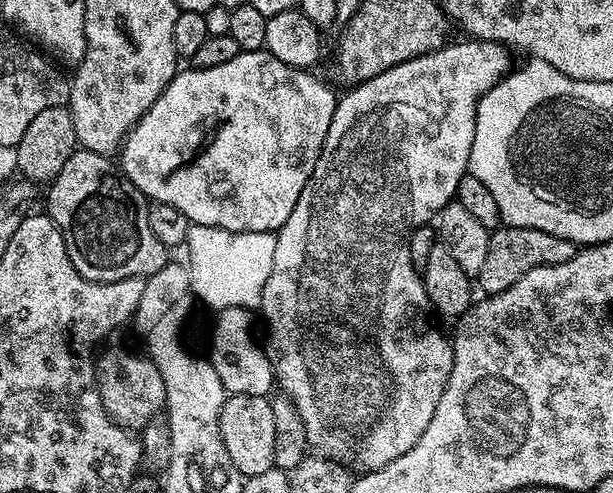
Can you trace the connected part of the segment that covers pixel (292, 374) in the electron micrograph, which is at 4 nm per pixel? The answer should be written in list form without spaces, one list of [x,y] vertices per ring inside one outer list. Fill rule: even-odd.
[[[450,41],[440,50],[433,50],[429,54],[421,54],[418,58],[395,64],[366,82],[356,83],[345,95],[342,93],[338,97],[335,116],[331,120],[331,128],[327,128],[319,160],[303,192],[299,192],[299,200],[295,200],[291,216],[287,216],[281,229],[276,231],[277,243],[271,264],[271,276],[267,276],[259,307],[260,313],[265,313],[265,322],[269,325],[269,338],[273,341],[276,385],[280,393],[286,394],[295,404],[310,447],[318,455],[342,464],[351,464],[352,469],[357,472],[383,468],[391,464],[391,460],[399,460],[403,452],[411,452],[411,448],[419,444],[419,436],[427,432],[427,424],[431,424],[431,416],[435,416],[435,408],[439,408],[439,396],[443,396],[443,388],[447,388],[447,380],[451,376],[453,348],[450,339],[445,339],[429,323],[429,297],[421,282],[418,267],[414,266],[411,260],[409,238],[420,226],[432,223],[444,206],[456,199],[459,180],[463,180],[469,169],[471,140],[475,138],[477,101],[511,69],[511,54],[506,47],[494,42],[464,41]]]

